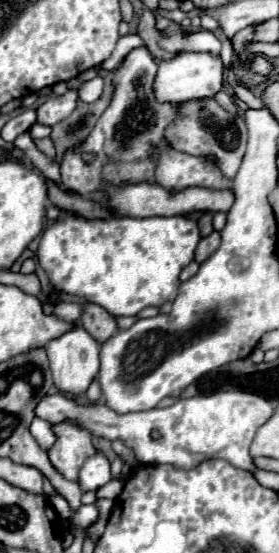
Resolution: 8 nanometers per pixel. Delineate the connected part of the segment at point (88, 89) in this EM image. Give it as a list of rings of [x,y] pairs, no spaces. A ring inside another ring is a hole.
[[[95,76],[93,80],[87,80],[81,90],[79,90],[79,98],[83,102],[95,102],[103,92],[103,78],[101,76]]]

